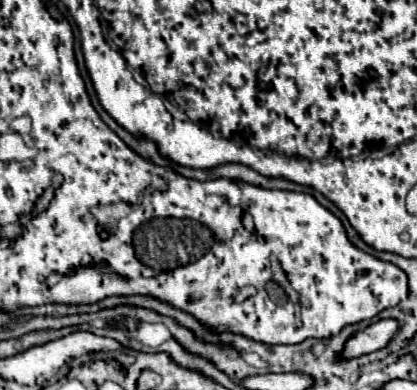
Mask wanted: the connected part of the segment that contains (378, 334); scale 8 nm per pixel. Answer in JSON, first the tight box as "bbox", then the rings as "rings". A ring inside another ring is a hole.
{"bbox":[340,320,398,360],"rings":[[[378,320],[376,324],[370,324],[368,328],[364,328],[360,332],[354,332],[346,340],[346,344],[340,352],[340,358],[350,360],[350,358],[370,354],[378,348],[384,348],[392,340],[394,332],[398,332],[398,322],[396,320]]]}

